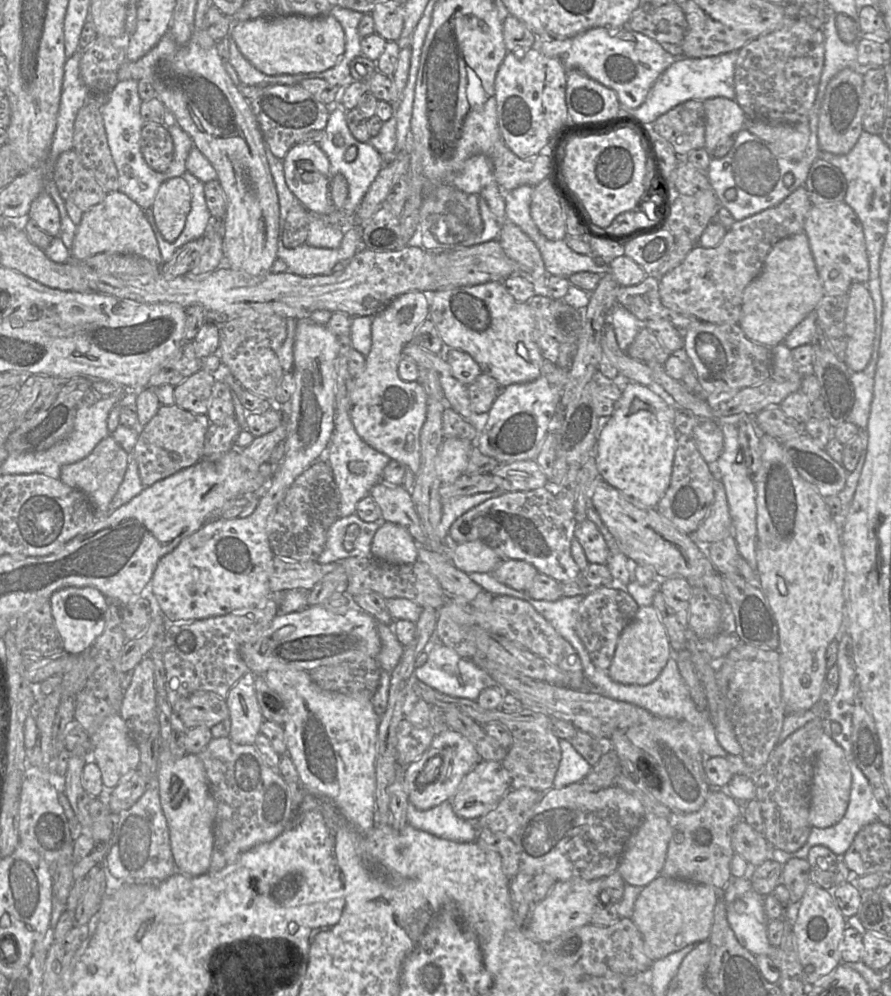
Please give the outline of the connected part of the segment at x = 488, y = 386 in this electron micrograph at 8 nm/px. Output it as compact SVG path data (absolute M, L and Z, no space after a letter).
M483 372L467 386L471 410L476 417L485 417L502 390L498 382Z

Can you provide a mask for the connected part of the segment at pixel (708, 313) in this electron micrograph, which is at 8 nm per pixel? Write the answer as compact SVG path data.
M800 186L778 205L734 222L716 247L704 248L696 244L681 264L659 277L662 304L677 313L690 315L703 322L738 324L744 289L759 275L764 260L774 244L786 237L804 232L804 221L811 206L805 187Z

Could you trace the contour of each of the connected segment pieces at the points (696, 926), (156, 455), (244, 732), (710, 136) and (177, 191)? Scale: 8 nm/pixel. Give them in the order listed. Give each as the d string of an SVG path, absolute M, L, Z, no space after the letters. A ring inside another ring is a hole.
M658 875L638 895L631 920L642 935L646 954L659 960L690 944L707 941L719 892L710 885Z
M176 404L161 405L154 417L142 428L131 453L144 487L196 464L203 456L204 439L209 425L210 421L205 414L194 414Z
M252 672L245 674L230 689L225 703L229 711L230 739L240 745L254 744L264 718L257 702Z
M714 97L703 101L706 129L704 148L712 152L746 126L748 117L735 99Z
M182 177L168 179L160 186L152 213L162 237L174 242L182 233L191 209L191 193Z

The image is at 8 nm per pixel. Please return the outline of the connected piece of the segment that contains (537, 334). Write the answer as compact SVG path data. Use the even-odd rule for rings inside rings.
M534 295L528 305L535 319L533 340L536 342L544 359L556 366L569 369L576 354L577 341L582 328L582 311L566 304L562 299L551 296Z

